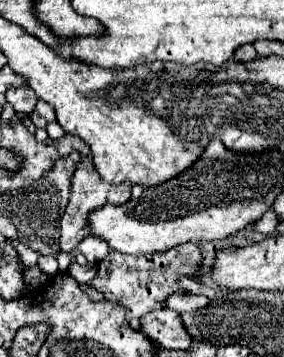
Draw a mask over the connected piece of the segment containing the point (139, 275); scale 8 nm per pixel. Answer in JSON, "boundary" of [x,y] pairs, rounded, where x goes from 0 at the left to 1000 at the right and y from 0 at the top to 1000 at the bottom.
{"boundary":[[[651,681],[644,692],[602,697],[588,709],[546,709],[546,714],[504,714],[504,720],[475,720],[475,714],[433,714],[419,703],[384,703],[349,737],[342,737],[342,770],[313,787],[313,804],[342,810],[363,821],[363,832],[377,843],[398,849],[433,849],[440,871],[447,871],[447,905],[496,927],[496,888],[525,871],[546,866],[574,866],[581,860],[581,838],[595,826],[616,821],[658,821],[637,798],[630,782],[637,776],[665,776],[665,782],[701,782],[708,770],[708,697],[687,681]]]}

